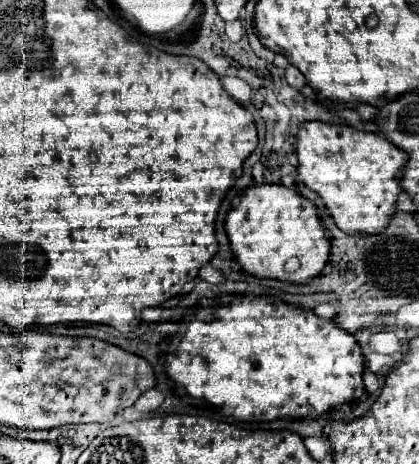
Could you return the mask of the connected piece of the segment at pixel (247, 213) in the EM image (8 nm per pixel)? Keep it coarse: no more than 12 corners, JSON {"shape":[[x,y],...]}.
{"shape":[[254,185],[226,217],[258,279],[306,285],[330,259],[312,201]]}

